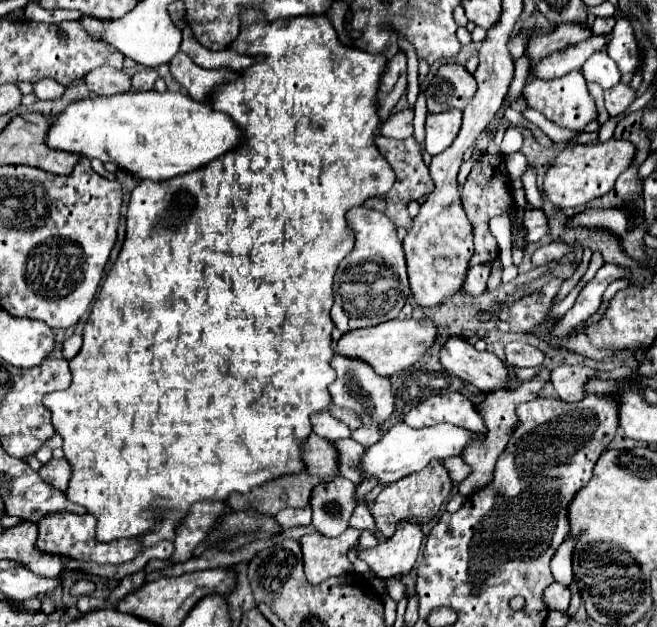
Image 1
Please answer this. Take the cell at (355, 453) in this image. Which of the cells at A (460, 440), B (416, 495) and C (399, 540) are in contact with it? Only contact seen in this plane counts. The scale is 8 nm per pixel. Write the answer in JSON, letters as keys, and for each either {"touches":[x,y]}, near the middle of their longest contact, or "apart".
{"A":{"touches":[360,464]},"B":"apart","C":"apart"}

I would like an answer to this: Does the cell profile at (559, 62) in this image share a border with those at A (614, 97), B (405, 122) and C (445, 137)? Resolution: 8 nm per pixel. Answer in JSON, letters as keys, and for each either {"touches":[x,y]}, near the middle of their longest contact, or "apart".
{"A":"apart","B":"apart","C":"apart"}

